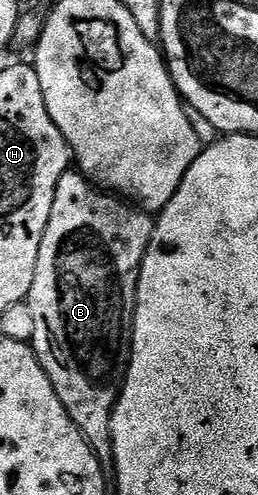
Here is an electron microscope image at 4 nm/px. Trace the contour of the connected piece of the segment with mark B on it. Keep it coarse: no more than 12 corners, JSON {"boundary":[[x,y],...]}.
{"boundary":[[64,172],[30,343],[101,465],[149,213]]}

